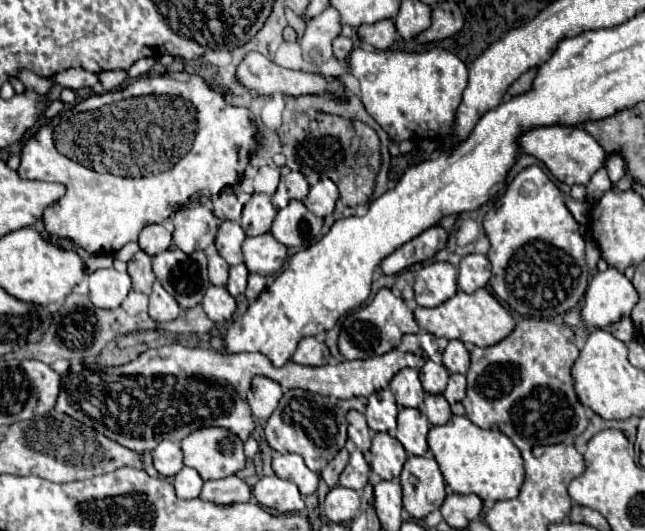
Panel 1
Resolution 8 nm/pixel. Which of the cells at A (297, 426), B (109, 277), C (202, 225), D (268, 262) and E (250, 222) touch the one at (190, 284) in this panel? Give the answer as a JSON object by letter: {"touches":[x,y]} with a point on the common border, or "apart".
{"A":"apart","B":"apart","C":{"touches":[186,252]},"D":"apart","E":"apart"}

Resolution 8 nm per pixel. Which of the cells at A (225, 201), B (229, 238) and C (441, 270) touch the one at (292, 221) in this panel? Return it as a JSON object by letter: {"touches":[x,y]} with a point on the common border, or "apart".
{"A":"apart","B":"apart","C":"apart"}

